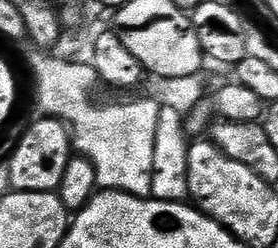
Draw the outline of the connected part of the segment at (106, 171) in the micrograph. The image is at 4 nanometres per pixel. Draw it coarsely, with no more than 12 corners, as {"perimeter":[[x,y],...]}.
{"perimeter":[[37,55],[40,112],[105,191],[148,198],[161,105],[89,94],[96,69]]}

